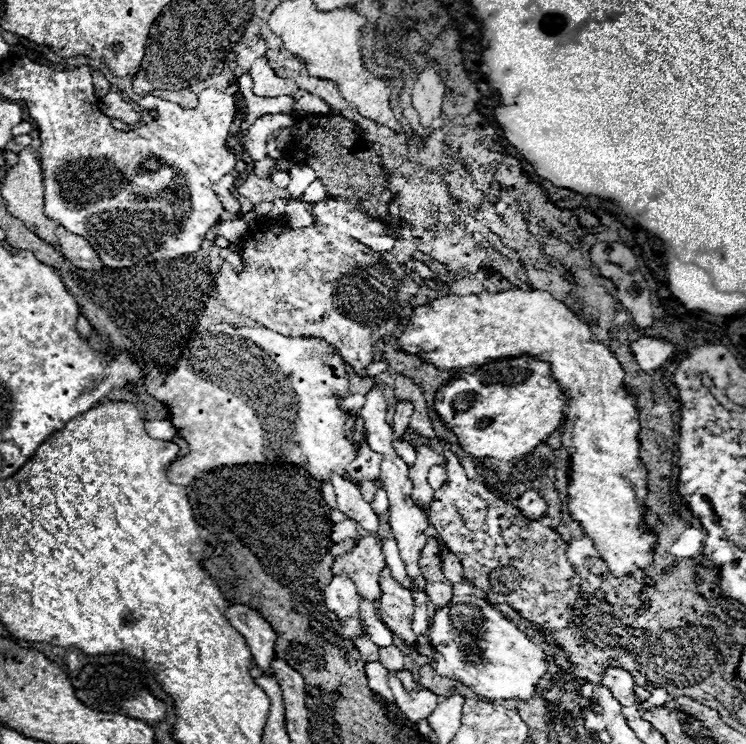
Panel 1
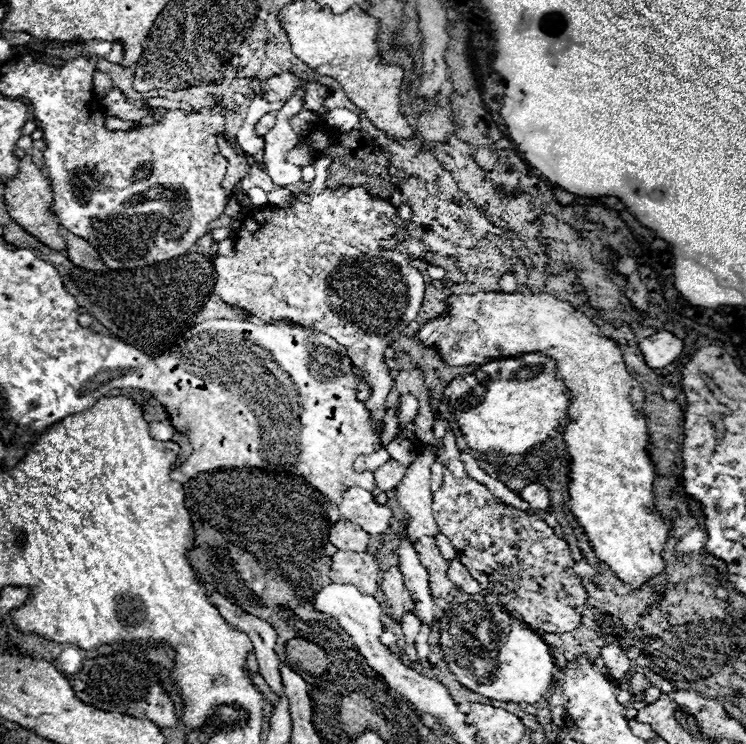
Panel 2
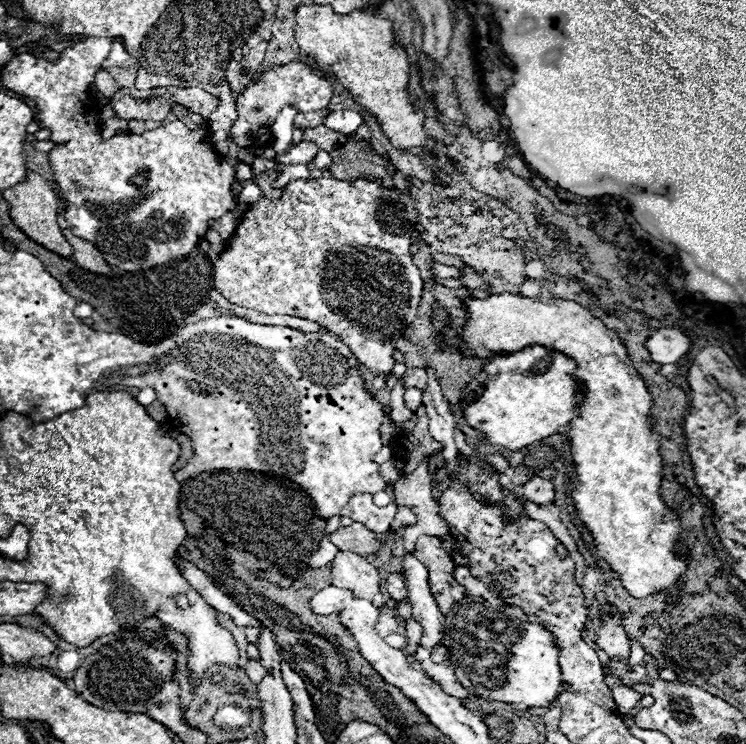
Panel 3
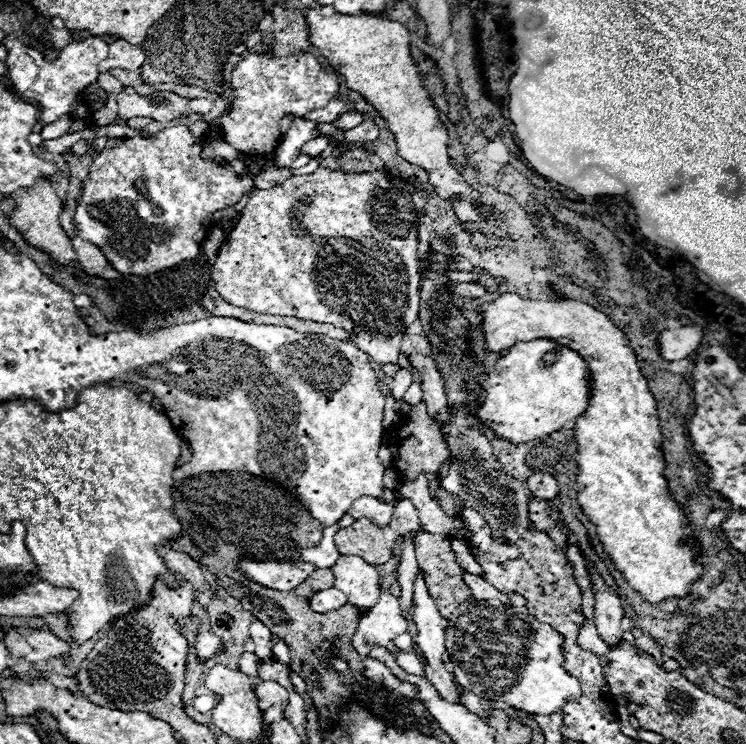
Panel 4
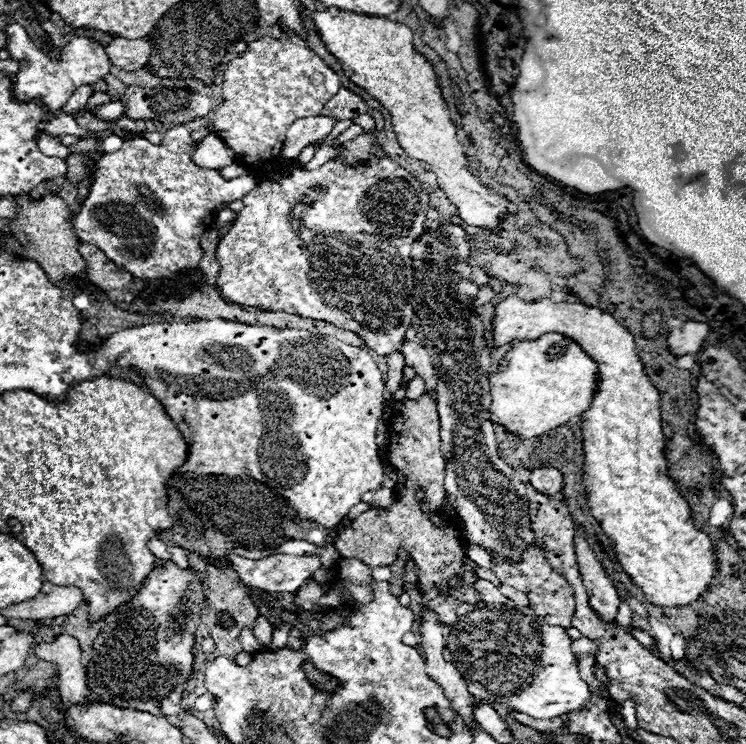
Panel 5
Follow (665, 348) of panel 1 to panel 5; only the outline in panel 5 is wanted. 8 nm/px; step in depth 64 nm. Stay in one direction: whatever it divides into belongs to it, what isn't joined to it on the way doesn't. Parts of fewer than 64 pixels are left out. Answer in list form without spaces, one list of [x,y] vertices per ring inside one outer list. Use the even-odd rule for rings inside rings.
[[[684,322],[682,328],[676,328],[668,334],[668,348],[676,358],[698,352],[708,332],[710,328],[704,322]]]

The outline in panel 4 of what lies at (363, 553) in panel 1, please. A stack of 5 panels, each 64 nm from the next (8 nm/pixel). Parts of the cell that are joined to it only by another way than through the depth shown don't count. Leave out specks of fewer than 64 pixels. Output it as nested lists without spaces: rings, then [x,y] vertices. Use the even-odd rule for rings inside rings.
[[[344,556],[332,566],[334,588],[340,588],[348,594],[350,604],[354,606],[376,606],[380,600],[380,574],[372,564],[360,556]]]

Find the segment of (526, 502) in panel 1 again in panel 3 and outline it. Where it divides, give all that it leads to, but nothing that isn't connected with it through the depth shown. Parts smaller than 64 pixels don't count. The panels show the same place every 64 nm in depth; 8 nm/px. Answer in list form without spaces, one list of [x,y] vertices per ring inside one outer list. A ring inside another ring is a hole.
[[[534,476],[530,482],[526,482],[522,490],[524,490],[522,498],[530,500],[530,502],[534,502],[538,506],[544,506],[544,504],[554,500],[554,486],[552,486],[552,482],[548,482],[544,478],[538,478],[538,476]]]

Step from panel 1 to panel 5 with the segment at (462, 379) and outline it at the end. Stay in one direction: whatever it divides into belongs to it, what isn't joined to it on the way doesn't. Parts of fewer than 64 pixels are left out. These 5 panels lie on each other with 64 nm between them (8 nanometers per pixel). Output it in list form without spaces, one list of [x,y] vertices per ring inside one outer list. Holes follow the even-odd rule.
[[[562,334],[516,342],[502,358],[498,372],[490,376],[490,420],[520,440],[542,436],[588,410],[596,392],[596,376],[596,362]]]

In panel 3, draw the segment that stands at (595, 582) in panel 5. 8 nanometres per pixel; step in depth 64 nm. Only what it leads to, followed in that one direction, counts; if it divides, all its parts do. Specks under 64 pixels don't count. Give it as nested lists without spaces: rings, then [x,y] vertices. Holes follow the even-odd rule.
[[[602,622],[600,630],[598,630],[598,646],[606,652],[608,658],[628,660],[628,654],[630,654],[628,638],[626,638],[624,630],[620,626],[616,626],[614,622]]]

